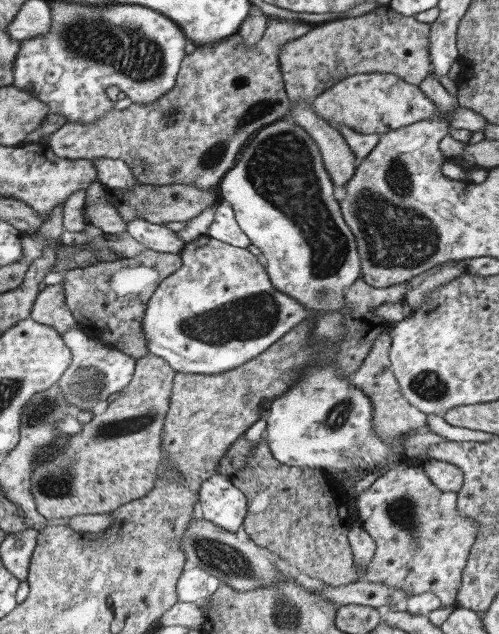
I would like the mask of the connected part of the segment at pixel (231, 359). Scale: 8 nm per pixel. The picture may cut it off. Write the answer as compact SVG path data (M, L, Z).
M205 236L192 242L184 243L179 256L180 268L178 268L178 271L174 271L166 278L163 278L160 284L157 285L156 290L152 293L152 296L149 296L145 304L144 316L140 322L140 330L144 334L144 340L150 354L164 359L175 373L186 372L188 374L219 375L228 372L256 358L261 352L264 352L264 349L274 344L278 339L282 339L284 334L289 332L296 324L308 318L311 313L311 310L304 308L300 302L296 302L293 298L278 292L268 280L268 275L266 274L267 268L261 263L261 260L256 259L256 256L252 256L246 249Z

